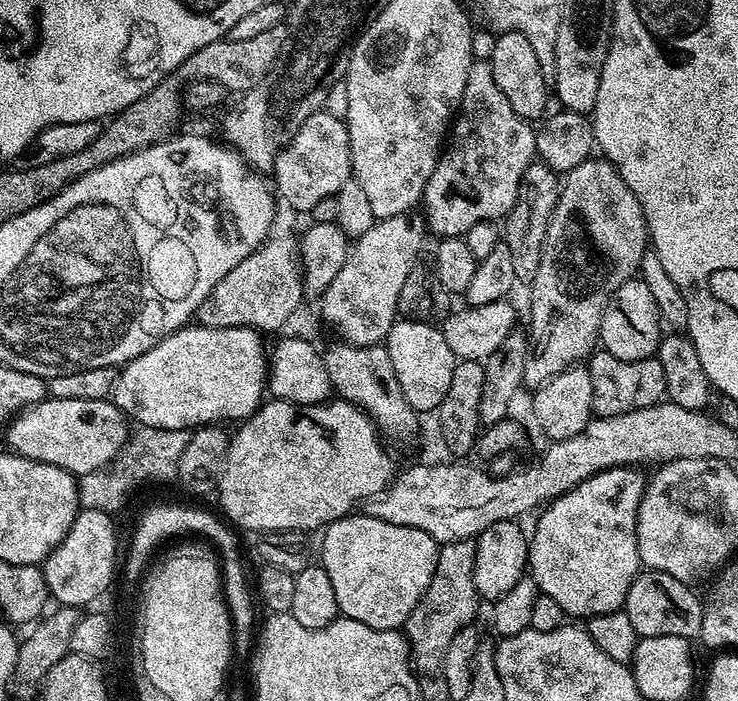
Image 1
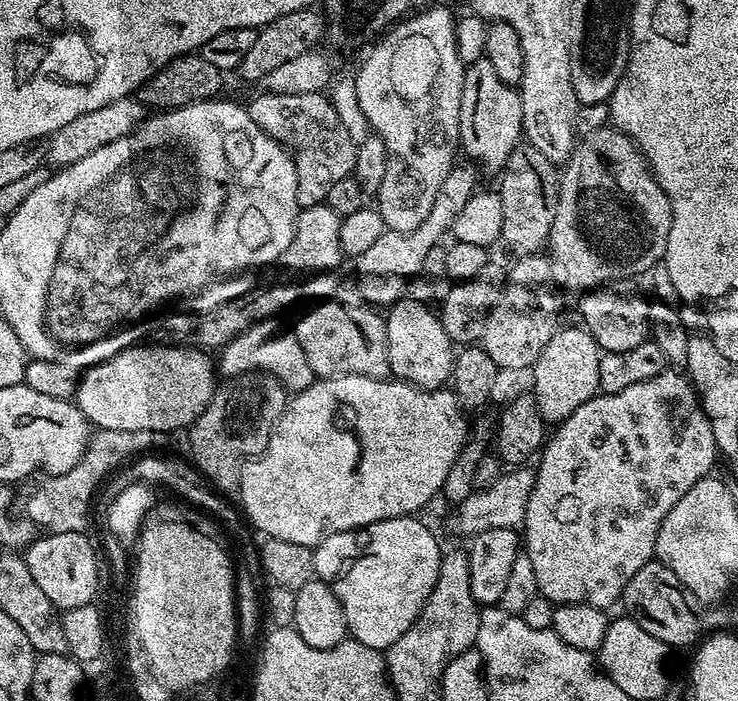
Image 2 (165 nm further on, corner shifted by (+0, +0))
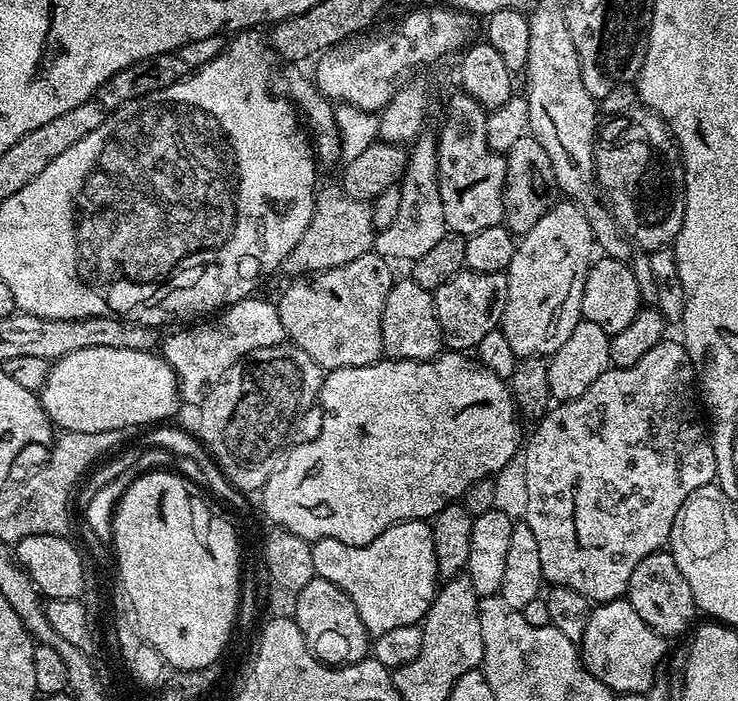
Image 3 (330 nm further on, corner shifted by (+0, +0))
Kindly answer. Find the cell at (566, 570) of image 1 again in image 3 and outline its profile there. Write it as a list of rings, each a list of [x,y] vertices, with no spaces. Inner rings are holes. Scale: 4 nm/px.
[[[665,338],[654,346],[654,350],[648,351],[639,362],[634,362],[632,368],[609,367],[608,371],[598,378],[598,382],[594,382],[594,386],[590,386],[590,390],[582,394],[582,398],[557,403],[533,428],[536,429],[533,430],[529,440],[527,437],[526,447],[523,449],[525,452],[522,520],[530,526],[534,539],[538,542],[538,554],[542,561],[542,574],[545,581],[557,588],[578,590],[578,594],[593,602],[621,599],[627,593],[630,574],[634,574],[634,566],[638,566],[642,558],[661,551],[668,544],[674,518],[682,502],[686,502],[686,498],[694,490],[716,480],[716,455],[712,449],[712,437],[706,427],[701,405],[698,403],[698,381],[696,371],[692,369],[690,354],[683,343],[676,341],[675,344],[671,338]]]

